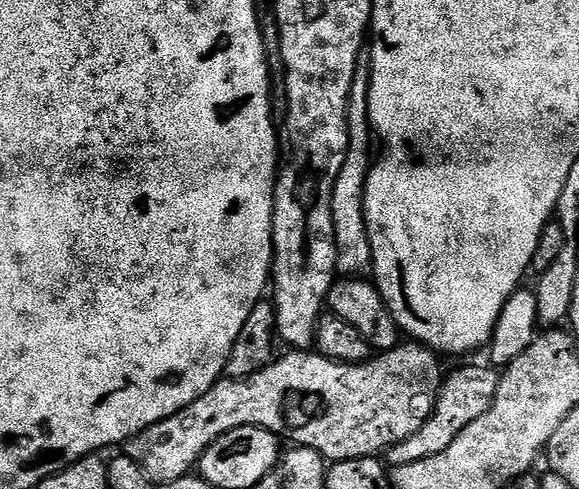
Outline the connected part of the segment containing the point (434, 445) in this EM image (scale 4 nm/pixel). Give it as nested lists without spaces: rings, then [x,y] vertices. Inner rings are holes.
[[[484,365],[465,366],[462,370],[451,371],[450,374],[448,371],[437,396],[437,408],[425,421],[423,428],[419,428],[398,446],[389,447],[387,462],[390,467],[415,464],[427,456],[439,456],[439,452],[450,447],[451,442],[469,424],[475,424],[475,420],[479,420],[479,416],[483,416],[483,412],[491,408],[491,404],[497,398],[497,390],[501,387],[501,380],[498,371],[492,365]]]

